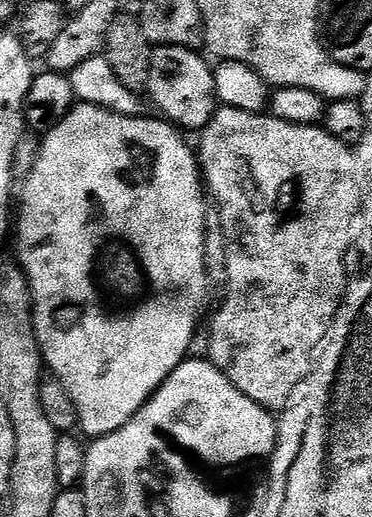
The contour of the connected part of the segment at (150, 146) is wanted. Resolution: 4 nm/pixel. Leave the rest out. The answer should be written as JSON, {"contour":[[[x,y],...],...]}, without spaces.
{"contour":[[[76,104],[72,106],[71,111],[55,125],[54,130],[47,131],[42,139],[39,147],[39,158],[35,161],[35,167],[26,182],[22,183],[23,190],[23,207],[18,207],[17,210],[17,238],[19,234],[19,258],[17,257],[18,265],[21,267],[24,274],[27,275],[27,282],[31,285],[31,300],[35,312],[35,331],[37,332],[37,340],[39,347],[43,353],[43,361],[46,369],[52,374],[56,374],[61,380],[61,384],[65,384],[65,392],[69,392],[69,396],[73,396],[73,404],[77,404],[77,416],[82,433],[91,434],[90,436],[102,436],[111,434],[117,428],[121,428],[142,408],[148,398],[158,390],[160,384],[179,367],[180,362],[188,357],[191,338],[194,337],[199,325],[199,309],[203,306],[203,298],[199,294],[195,294],[203,286],[203,253],[207,250],[207,206],[209,210],[209,202],[205,197],[205,186],[201,181],[201,167],[197,161],[197,154],[194,149],[187,147],[187,142],[182,138],[180,131],[176,129],[171,122],[155,118],[143,118],[144,116],[121,116],[114,114],[108,110],[102,110],[96,106],[85,106]]]}

